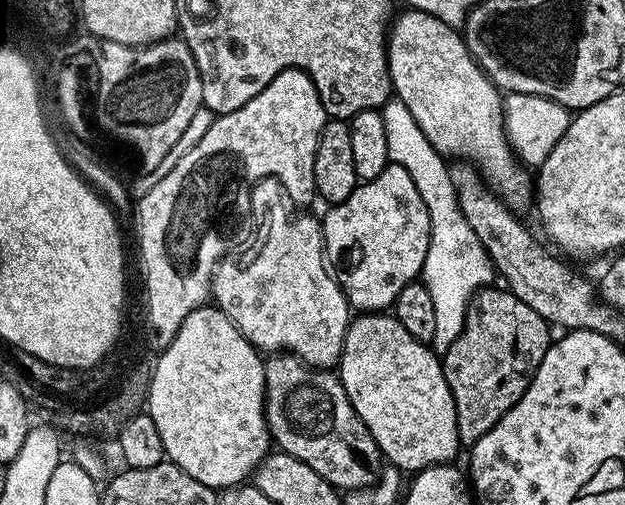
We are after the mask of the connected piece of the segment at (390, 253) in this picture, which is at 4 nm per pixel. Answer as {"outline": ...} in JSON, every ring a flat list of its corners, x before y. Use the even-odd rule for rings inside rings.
{"outline":[[389,164,383,172,375,179,370,181,362,181,358,184,357,189,347,199,336,202,332,206,333,209,321,221,321,234,325,240,325,260,337,281,341,284,341,290,345,293,345,298,349,301,350,306,354,310,361,313,376,313,385,311,392,306,393,300,399,295,399,291,403,291,403,287,407,287,407,283,418,280,421,277,421,268,425,266,427,259,427,251,429,250,429,217,427,207,423,203,423,198,419,195,419,190,415,187,415,182,411,179,411,175,403,169,402,166]]}

